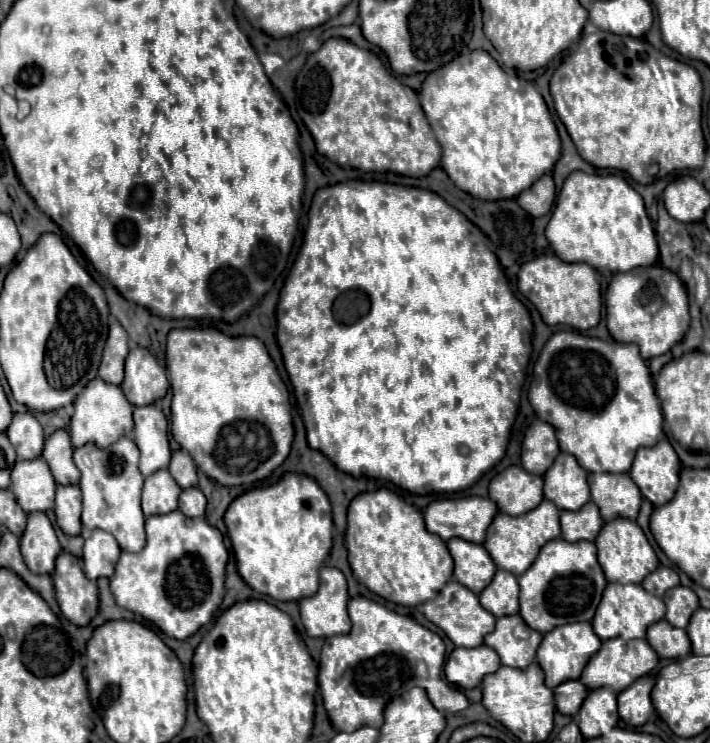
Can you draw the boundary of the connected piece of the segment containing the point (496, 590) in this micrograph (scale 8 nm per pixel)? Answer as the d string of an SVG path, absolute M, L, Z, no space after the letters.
M499 569L491 585L479 595L481 605L495 617L515 615L519 611L519 585L517 577L509 571Z

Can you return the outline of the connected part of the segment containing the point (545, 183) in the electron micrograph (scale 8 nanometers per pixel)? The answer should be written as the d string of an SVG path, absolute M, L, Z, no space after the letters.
M547 173L541 179L537 179L529 189L525 189L517 197L519 205L533 217L543 217L551 211L555 203L555 183L553 177Z

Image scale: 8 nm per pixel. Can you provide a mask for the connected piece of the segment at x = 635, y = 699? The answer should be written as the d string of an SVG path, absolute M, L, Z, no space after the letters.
M645 675L637 679L637 683L629 685L625 691L619 693L619 715L631 727L641 727L649 721L655 713L651 701L651 689L655 687L655 677Z

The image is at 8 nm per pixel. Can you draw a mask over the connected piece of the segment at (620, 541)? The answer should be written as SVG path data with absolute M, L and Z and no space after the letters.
M613 519L613 521L605 523L595 545L597 545L599 563L601 563L609 583L641 583L641 579L645 579L645 575L653 573L659 567L657 555L653 551L653 547L649 545L645 533L631 519Z

